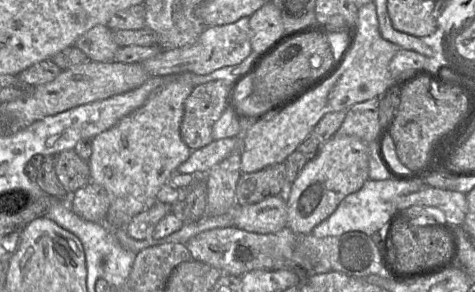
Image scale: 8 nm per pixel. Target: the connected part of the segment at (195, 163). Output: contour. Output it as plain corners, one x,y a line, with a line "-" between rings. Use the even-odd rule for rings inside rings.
242,135
213,140
203,148
192,150
190,157
178,168
178,173
188,173
194,175
207,175
209,170
232,152
242,151

